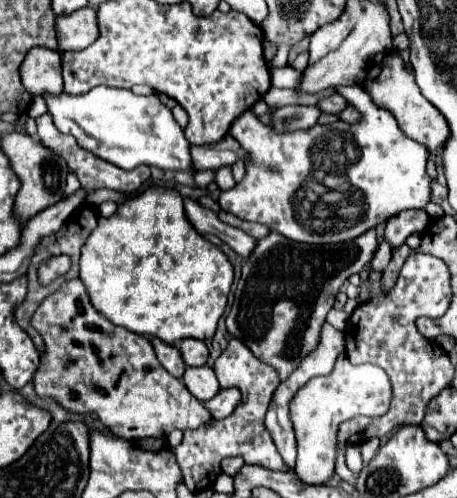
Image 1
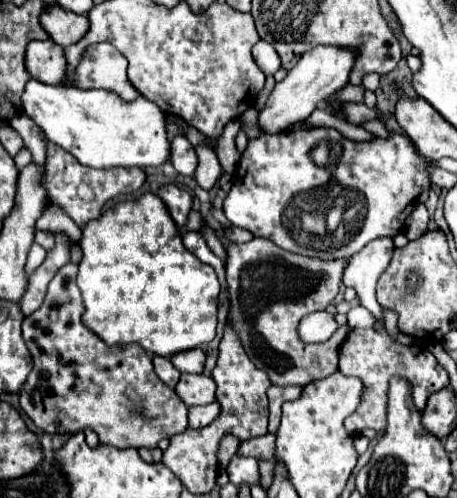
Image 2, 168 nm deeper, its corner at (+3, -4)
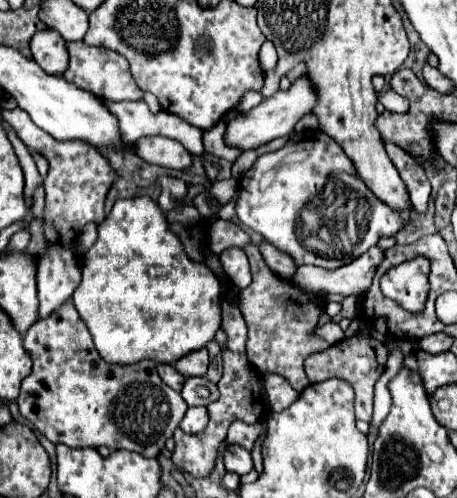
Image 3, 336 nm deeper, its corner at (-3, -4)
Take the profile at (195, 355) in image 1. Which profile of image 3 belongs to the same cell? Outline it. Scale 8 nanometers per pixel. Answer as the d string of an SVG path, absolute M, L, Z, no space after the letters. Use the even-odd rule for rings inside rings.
M206 347L184 355L184 357L176 363L176 369L178 369L184 377L196 377L196 375L200 377L200 375L206 375L206 369L208 369L208 351L206 351Z

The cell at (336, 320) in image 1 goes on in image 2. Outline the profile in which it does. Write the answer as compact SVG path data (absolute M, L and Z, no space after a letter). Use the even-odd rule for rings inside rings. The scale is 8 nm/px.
M320 311L320 313L310 313L300 321L298 335L304 343L318 343L330 339L330 335L338 329L334 315Z

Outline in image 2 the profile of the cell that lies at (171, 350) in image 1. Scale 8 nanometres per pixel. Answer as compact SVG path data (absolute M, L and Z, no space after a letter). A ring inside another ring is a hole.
M154 355L154 357L152 357L152 361L154 361L154 369L156 369L158 377L160 377L166 385L176 387L176 383L180 381L180 371L178 371L178 369L174 369L174 365L170 363L170 359Z

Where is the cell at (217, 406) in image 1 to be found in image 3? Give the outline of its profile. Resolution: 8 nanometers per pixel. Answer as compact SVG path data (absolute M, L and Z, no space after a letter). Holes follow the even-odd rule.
M188 407L184 419L180 421L180 429L184 433L200 433L208 425L206 407Z

